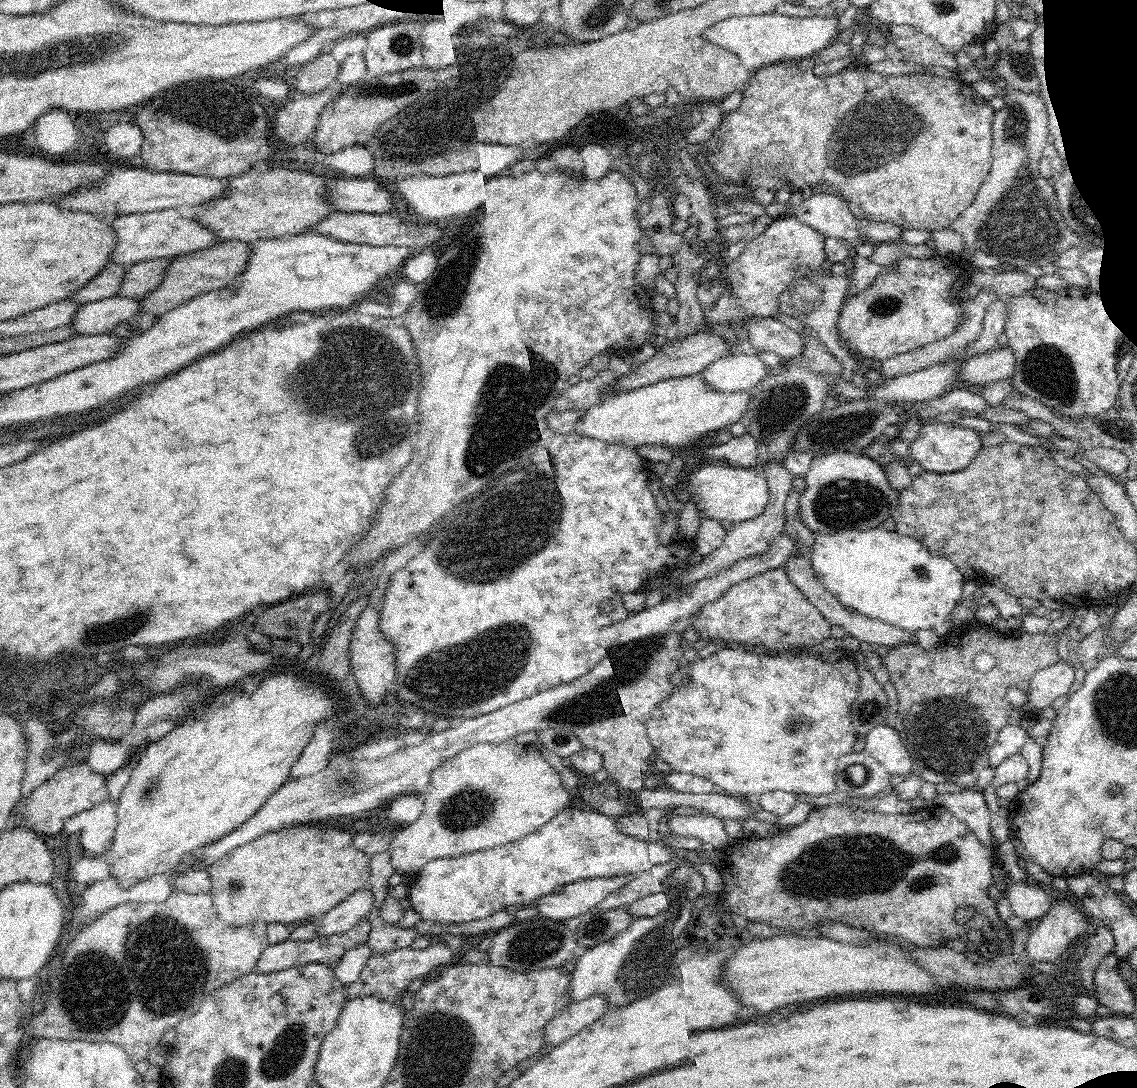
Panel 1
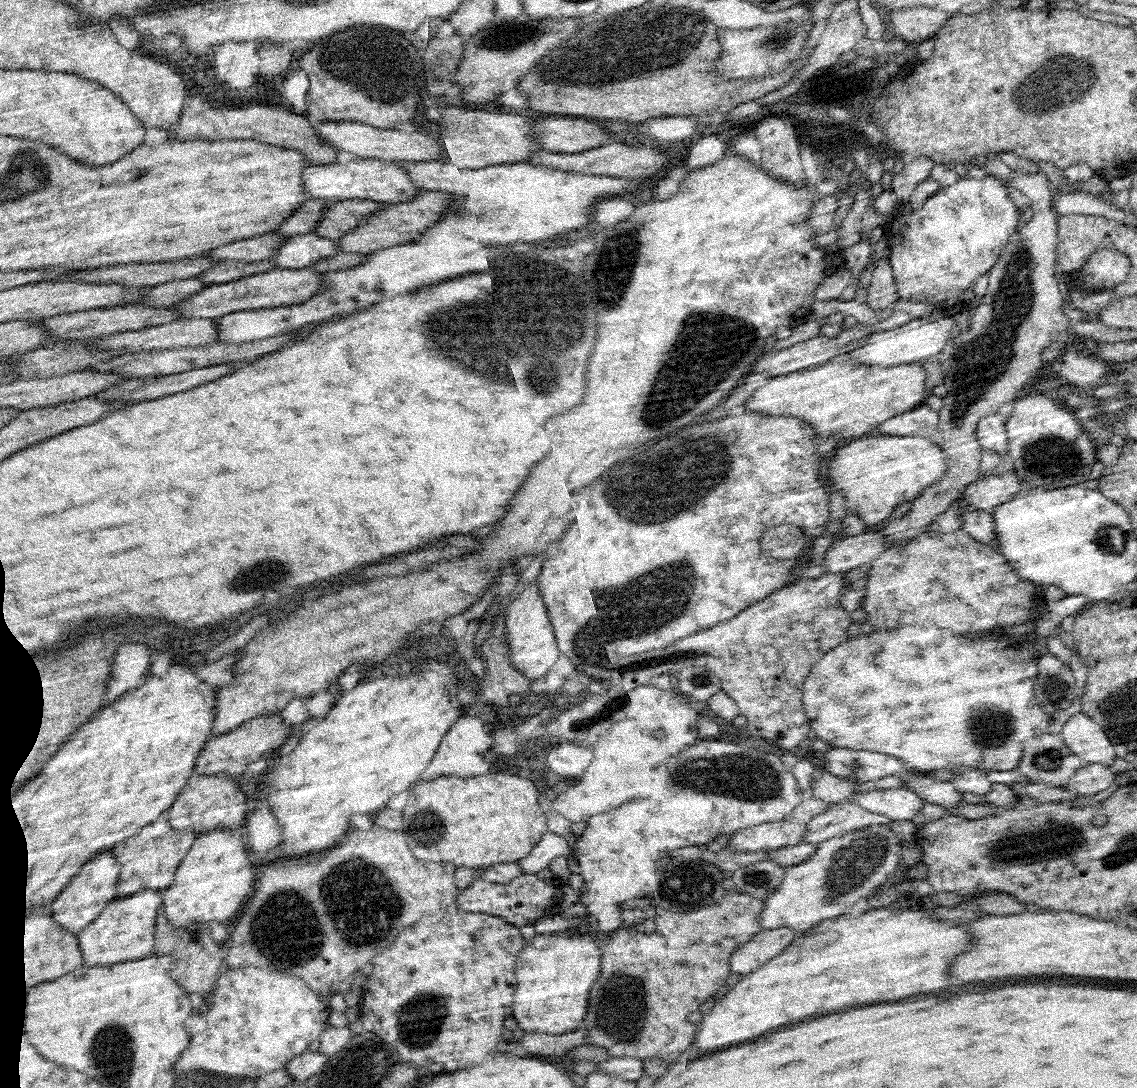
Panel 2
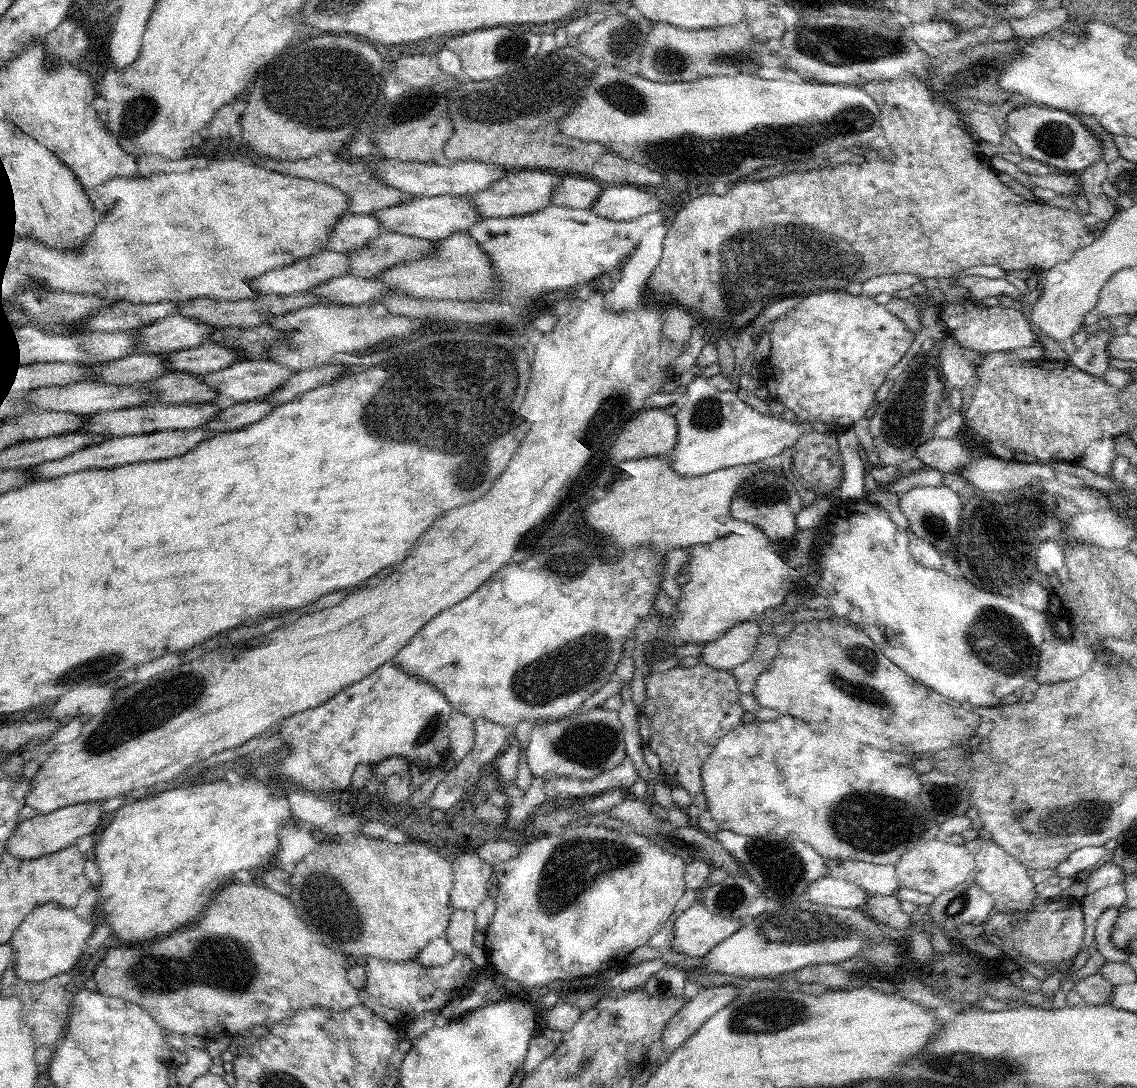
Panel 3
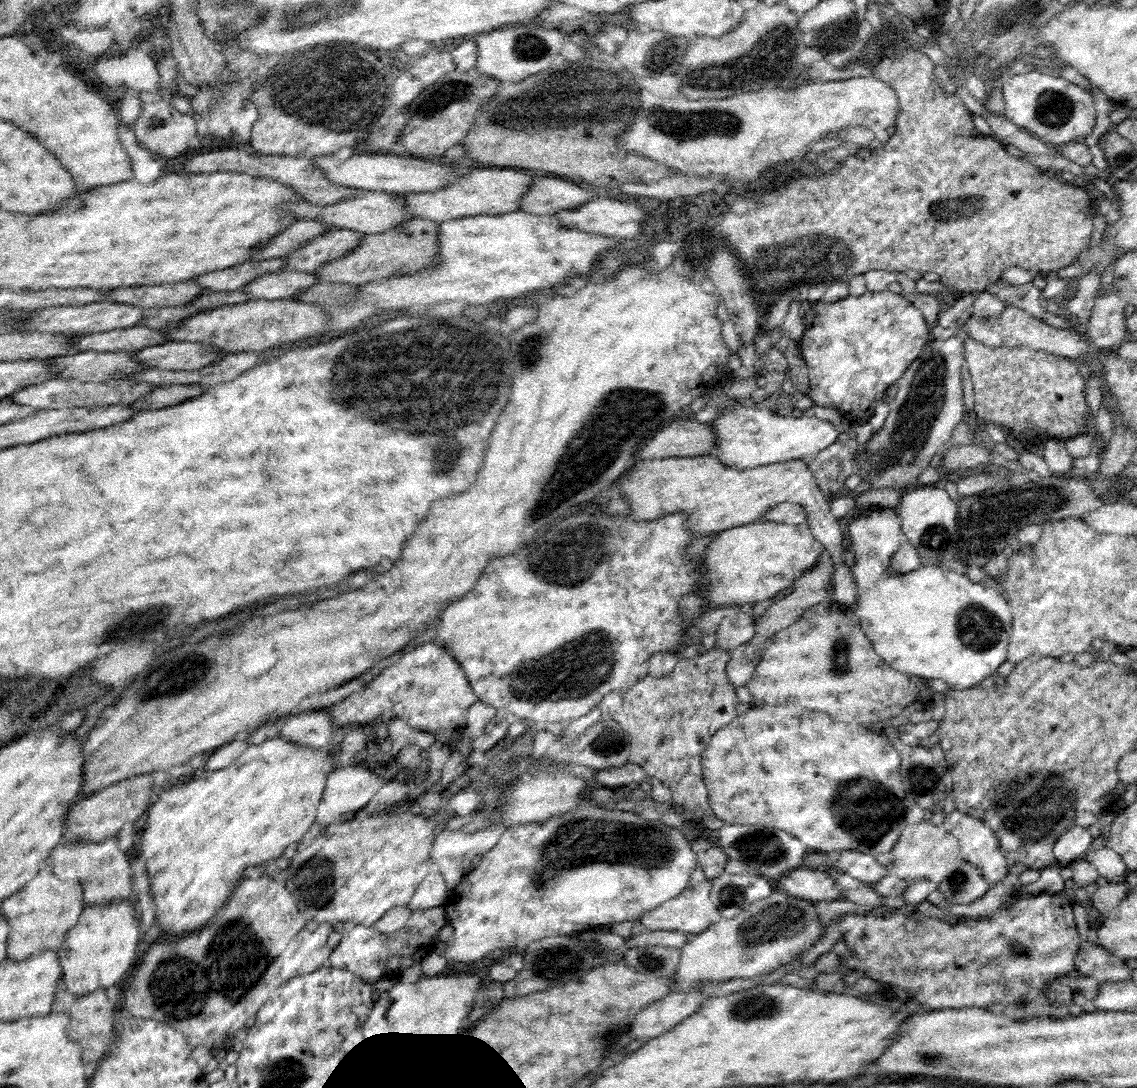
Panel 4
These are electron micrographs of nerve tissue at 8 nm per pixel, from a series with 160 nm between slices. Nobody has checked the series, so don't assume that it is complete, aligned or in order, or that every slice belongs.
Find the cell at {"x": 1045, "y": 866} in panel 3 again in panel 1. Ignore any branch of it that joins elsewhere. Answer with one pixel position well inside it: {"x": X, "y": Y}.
{"x": 949, "y": 715}

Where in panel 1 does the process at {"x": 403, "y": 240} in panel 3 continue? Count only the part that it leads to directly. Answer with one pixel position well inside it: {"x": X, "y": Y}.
{"x": 140, "y": 278}

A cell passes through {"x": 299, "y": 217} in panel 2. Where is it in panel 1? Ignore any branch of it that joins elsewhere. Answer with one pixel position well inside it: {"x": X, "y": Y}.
{"x": 108, "y": 282}

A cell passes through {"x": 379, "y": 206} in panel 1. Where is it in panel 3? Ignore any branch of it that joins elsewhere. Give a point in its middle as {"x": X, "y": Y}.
{"x": 575, "y": 192}

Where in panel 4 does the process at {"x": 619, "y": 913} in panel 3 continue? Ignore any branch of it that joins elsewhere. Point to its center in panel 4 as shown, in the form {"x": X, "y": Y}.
{"x": 590, "y": 867}

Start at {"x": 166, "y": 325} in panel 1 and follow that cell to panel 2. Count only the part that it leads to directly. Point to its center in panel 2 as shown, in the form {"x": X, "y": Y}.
{"x": 518, "y": 202}

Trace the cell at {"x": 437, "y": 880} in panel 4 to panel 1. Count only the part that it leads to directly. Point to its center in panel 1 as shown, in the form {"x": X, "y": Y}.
{"x": 356, "y": 909}

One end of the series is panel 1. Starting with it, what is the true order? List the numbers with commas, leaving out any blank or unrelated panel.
1, 2, 4, 3

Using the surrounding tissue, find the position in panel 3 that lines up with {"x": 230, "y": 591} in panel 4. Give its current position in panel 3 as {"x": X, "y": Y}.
{"x": 226, "y": 613}

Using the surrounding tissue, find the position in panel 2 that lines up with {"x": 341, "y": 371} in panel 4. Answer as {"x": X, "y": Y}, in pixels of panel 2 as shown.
{"x": 417, "y": 337}

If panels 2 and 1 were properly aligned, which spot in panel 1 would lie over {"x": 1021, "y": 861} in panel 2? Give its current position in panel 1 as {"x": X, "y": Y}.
{"x": 834, "y": 887}

